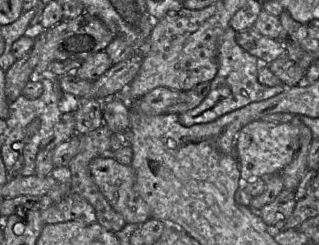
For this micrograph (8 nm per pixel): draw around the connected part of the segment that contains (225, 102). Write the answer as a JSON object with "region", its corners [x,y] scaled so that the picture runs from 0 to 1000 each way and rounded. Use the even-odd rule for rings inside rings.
{"region":[[[715,110],[705,135],[690,155],[690,171],[680,200],[680,253],[683,253],[683,290],[677,310],[658,335],[658,376],[639,412],[618,433],[614,441],[571,461],[561,469],[561,498],[583,518],[596,518],[614,506],[639,506],[668,498],[687,478],[768,437],[787,420],[828,412],[846,404],[878,380],[884,380],[900,355],[893,355],[884,339],[878,347],[859,355],[840,355],[834,347],[821,347],[809,327],[812,278],[821,265],[815,245],[799,229],[781,220],[762,196],[755,196],[740,171],[740,127],[727,110]],[[759,371],[774,376],[774,392],[759,388]]]}

